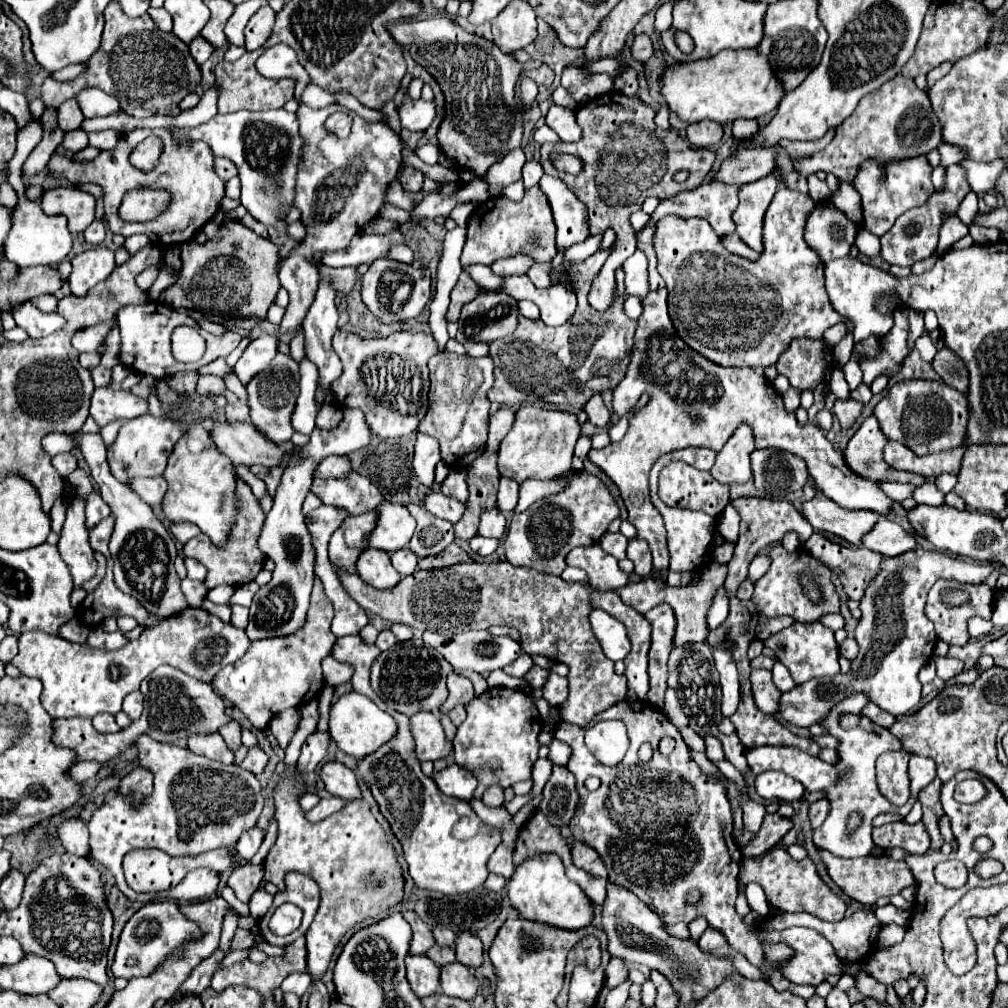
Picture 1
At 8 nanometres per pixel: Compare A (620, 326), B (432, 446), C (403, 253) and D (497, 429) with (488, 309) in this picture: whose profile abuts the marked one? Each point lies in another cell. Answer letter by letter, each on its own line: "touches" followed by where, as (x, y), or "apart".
A: touches (509, 334)
B: apart
C: apart
D: apart

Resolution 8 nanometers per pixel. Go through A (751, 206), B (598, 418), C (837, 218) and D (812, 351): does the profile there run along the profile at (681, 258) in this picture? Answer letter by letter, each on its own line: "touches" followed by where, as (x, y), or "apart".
A: touches (763, 220)
B: apart
C: touches (806, 241)
D: touches (796, 339)

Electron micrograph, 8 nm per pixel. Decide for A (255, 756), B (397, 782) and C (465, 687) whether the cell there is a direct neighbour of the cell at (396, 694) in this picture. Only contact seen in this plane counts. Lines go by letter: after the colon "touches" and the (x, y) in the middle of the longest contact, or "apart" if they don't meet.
A: apart
B: touches (398, 711)
C: touches (447, 689)

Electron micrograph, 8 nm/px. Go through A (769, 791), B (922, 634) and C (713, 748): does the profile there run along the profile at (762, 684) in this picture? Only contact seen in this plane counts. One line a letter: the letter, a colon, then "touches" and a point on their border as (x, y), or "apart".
A: apart
B: touches (779, 702)
C: apart

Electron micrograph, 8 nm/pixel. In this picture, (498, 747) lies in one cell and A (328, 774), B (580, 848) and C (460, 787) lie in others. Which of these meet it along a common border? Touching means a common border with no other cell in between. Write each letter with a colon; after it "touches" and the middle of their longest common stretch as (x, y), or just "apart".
A: apart
B: apart
C: touches (470, 772)

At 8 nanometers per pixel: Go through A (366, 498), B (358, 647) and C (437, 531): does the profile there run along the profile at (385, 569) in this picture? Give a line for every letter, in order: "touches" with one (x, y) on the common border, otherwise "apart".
A: apart
B: apart
C: apart

